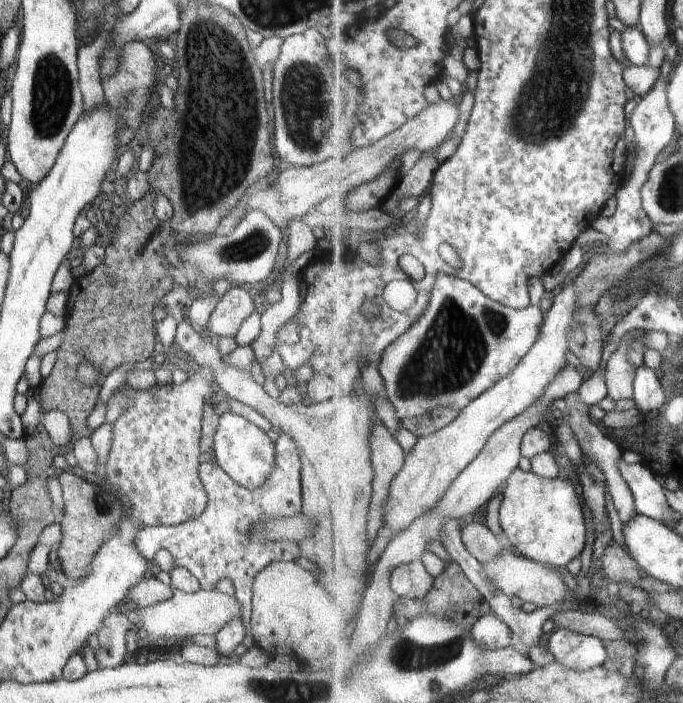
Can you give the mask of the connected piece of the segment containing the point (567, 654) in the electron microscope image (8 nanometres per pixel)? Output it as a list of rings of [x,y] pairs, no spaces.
[[[564,628],[558,629],[547,640],[550,651],[557,657],[557,662],[577,670],[604,667],[609,658],[606,641],[593,635]]]

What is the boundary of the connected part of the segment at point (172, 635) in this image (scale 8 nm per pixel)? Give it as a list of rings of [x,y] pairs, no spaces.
[[[174,589],[173,596],[166,601],[135,610],[146,634],[154,641],[170,640],[173,644],[187,641],[197,635],[216,635],[230,619],[241,616],[241,609],[234,597],[213,590],[198,590],[184,593]]]

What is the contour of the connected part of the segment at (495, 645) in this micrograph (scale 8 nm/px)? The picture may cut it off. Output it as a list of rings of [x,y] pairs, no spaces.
[[[495,612],[482,616],[472,628],[473,636],[485,646],[485,649],[504,649],[512,647],[513,629],[502,621]]]

